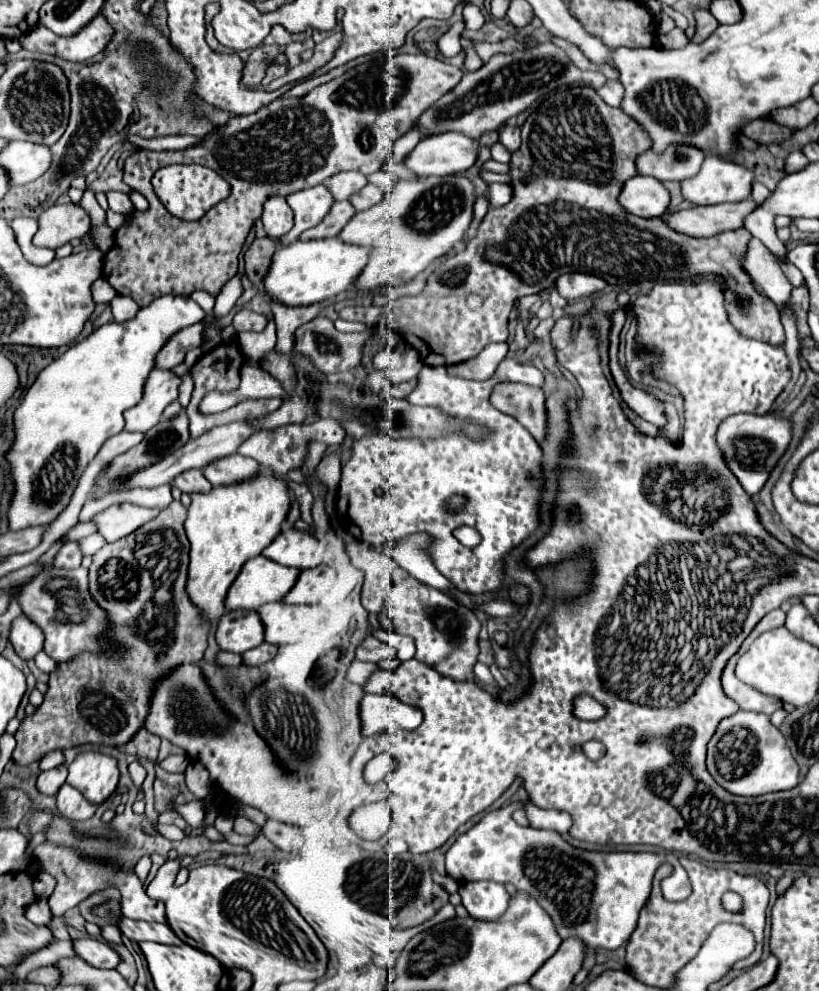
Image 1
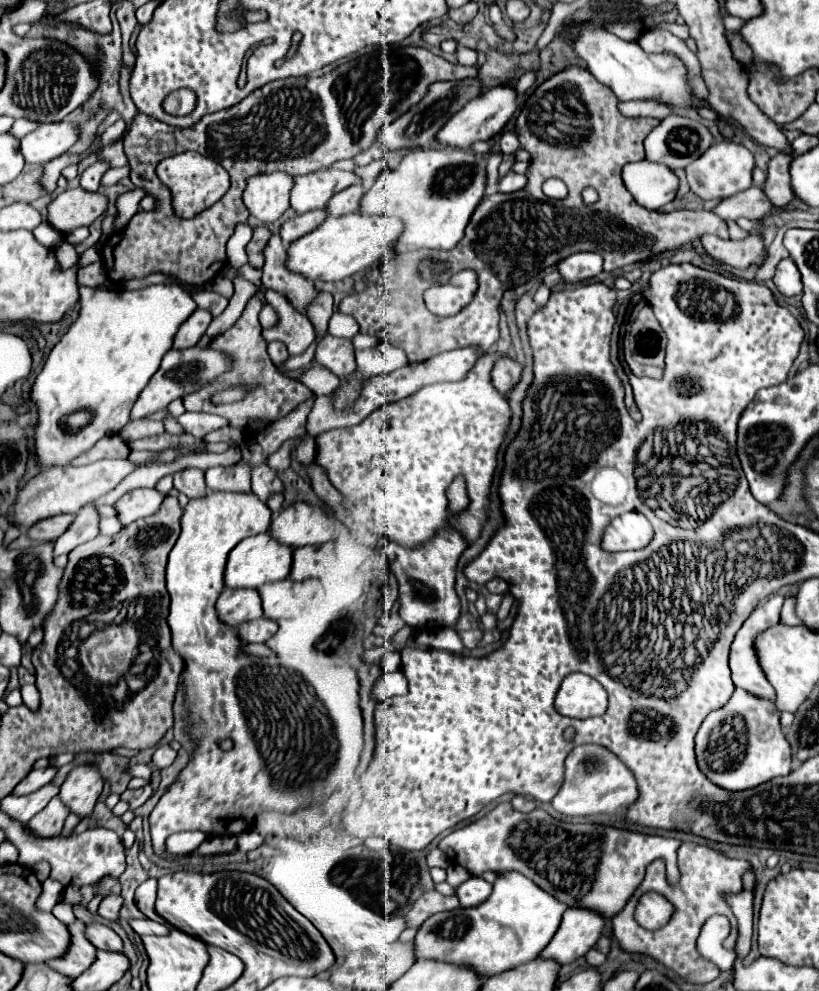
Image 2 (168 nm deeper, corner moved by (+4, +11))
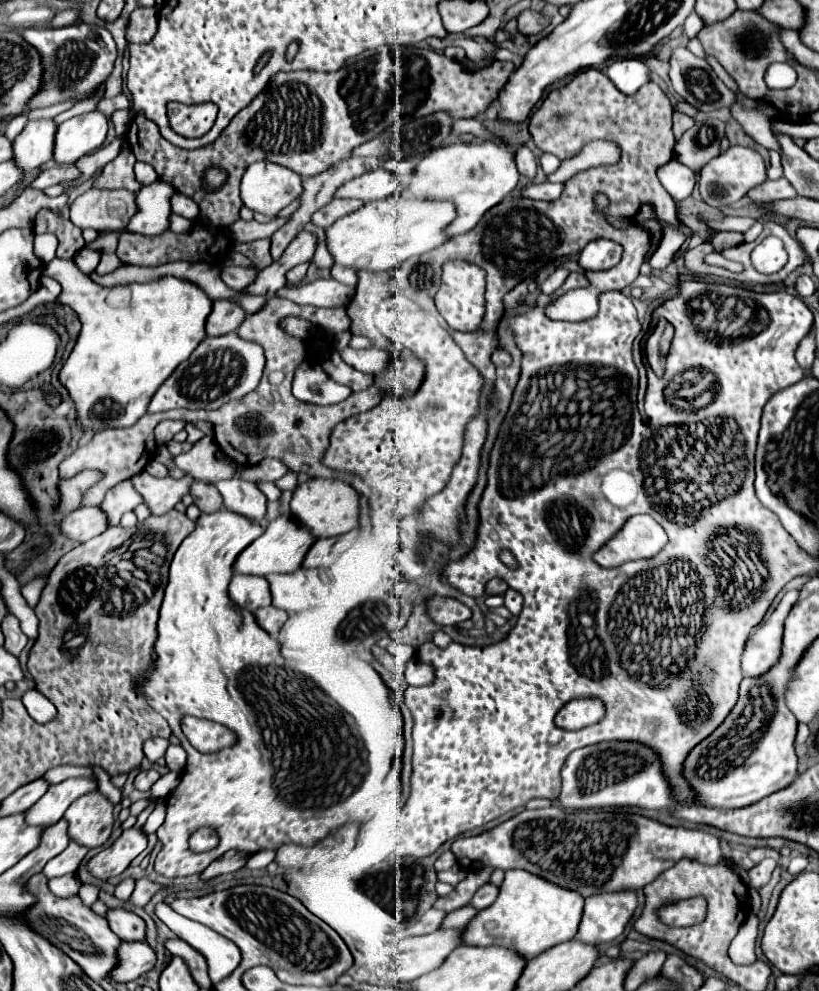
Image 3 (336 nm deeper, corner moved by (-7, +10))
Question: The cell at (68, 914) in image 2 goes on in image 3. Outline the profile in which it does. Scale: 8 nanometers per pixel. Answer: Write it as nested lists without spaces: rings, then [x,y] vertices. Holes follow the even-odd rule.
[[[83,885],[81,891],[79,891],[79,899],[83,901],[83,905],[93,905],[97,901],[97,895],[99,895],[99,889],[93,887],[93,885]]]

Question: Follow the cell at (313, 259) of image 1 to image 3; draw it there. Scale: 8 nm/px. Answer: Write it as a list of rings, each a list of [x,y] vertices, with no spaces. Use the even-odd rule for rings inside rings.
[[[405,187],[389,199],[365,203],[355,213],[337,219],[325,229],[327,249],[335,265],[351,267],[355,271],[391,271],[403,265],[409,257],[427,253],[447,241],[443,229],[455,219],[455,207],[449,201],[419,201],[403,197]]]

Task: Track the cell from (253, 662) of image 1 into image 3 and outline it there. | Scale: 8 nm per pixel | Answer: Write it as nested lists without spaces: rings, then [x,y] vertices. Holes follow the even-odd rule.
[[[273,605],[267,607],[267,609],[257,609],[255,611],[255,619],[257,619],[259,627],[263,627],[273,637],[279,635],[279,631],[281,631],[283,623],[287,621],[287,617],[289,617],[287,613],[283,613],[281,609],[275,609]]]

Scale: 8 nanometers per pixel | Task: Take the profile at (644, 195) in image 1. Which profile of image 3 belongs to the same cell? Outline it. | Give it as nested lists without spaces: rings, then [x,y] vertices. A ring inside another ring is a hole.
[[[675,159],[661,165],[657,169],[657,177],[673,201],[687,199],[695,187],[695,173]]]

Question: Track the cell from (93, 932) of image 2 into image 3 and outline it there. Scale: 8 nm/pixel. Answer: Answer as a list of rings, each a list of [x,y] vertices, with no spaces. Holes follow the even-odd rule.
[[[111,909],[105,915],[109,929],[121,939],[121,941],[143,941],[145,937],[145,925],[143,921],[125,909]]]

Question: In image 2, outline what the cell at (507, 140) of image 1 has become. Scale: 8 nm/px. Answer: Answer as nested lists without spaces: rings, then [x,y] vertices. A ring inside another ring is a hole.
[[[504,130],[500,134],[500,150],[502,150],[502,154],[514,154],[516,150],[520,150],[520,142],[518,142],[514,130]]]

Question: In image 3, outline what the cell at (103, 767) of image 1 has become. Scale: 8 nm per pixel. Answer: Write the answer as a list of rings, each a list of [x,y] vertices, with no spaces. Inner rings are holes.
[[[91,791],[75,799],[63,817],[69,821],[73,841],[89,849],[99,847],[111,835],[113,803],[101,791]]]

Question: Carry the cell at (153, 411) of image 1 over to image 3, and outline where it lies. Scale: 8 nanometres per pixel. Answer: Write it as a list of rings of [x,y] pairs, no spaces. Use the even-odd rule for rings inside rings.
[[[227,333],[223,337],[205,337],[195,353],[171,377],[157,389],[155,397],[151,399],[149,413],[169,411],[175,407],[185,409],[217,409],[219,405],[241,399],[245,393],[251,393],[261,379],[265,365],[263,349],[257,343],[243,341],[237,333]]]

